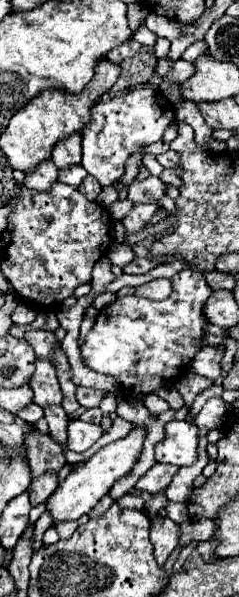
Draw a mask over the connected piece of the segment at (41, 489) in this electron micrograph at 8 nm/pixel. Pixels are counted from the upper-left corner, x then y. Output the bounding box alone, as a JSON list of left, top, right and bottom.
[27,473,57,505]

